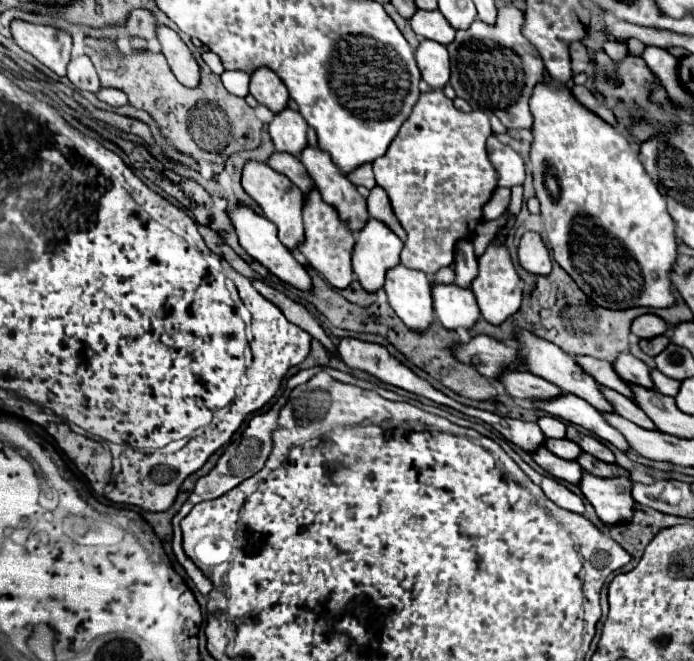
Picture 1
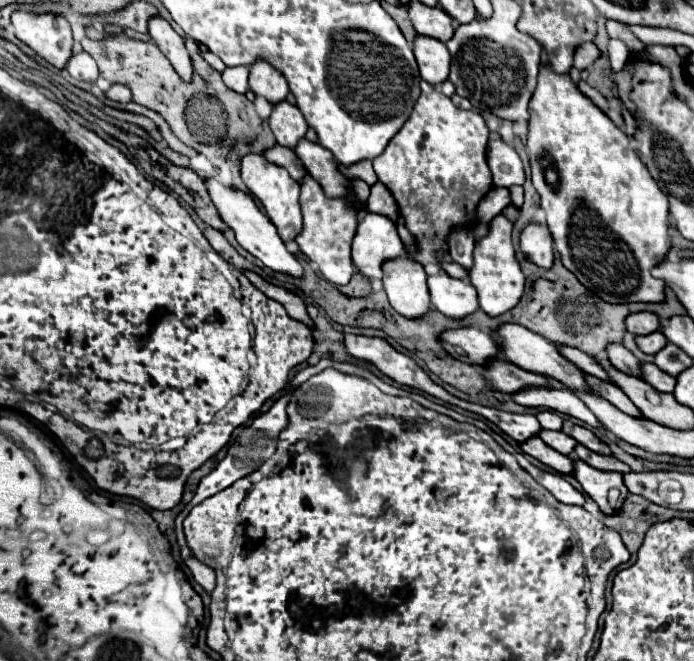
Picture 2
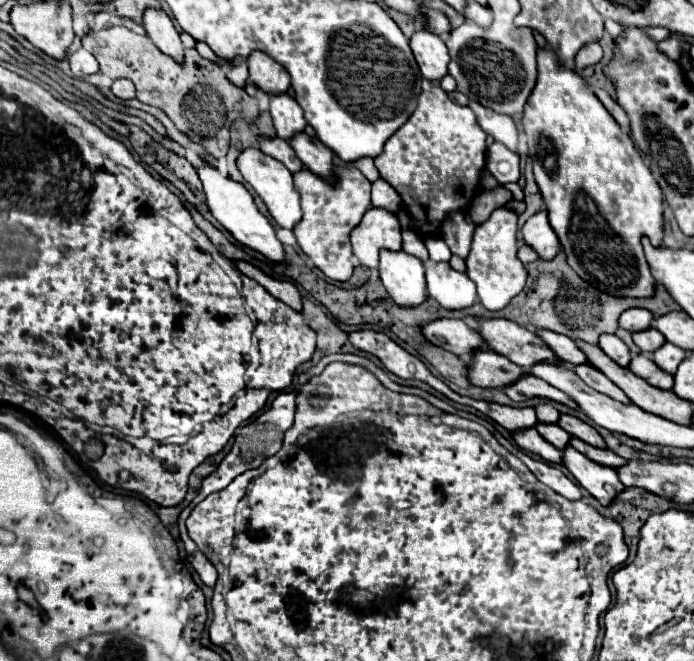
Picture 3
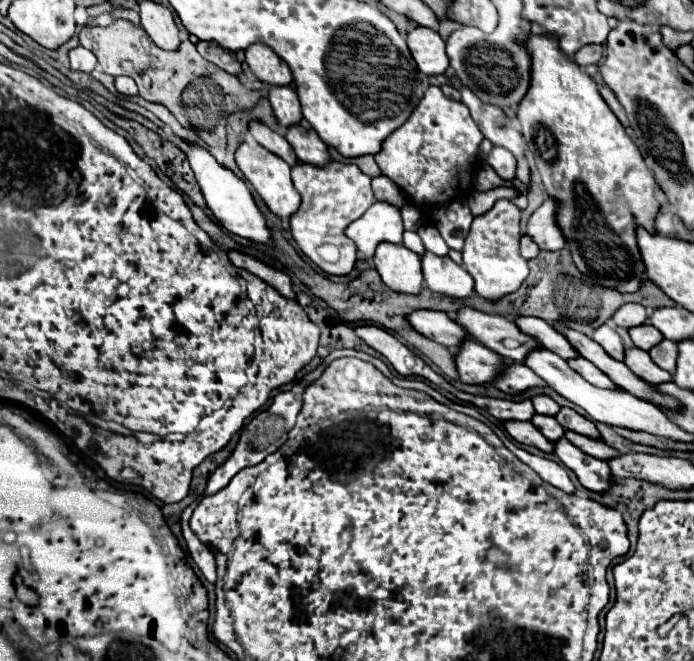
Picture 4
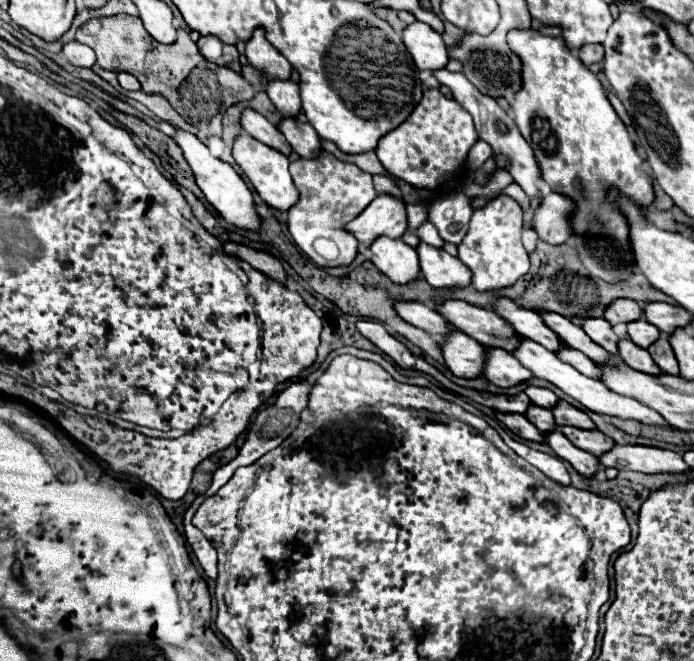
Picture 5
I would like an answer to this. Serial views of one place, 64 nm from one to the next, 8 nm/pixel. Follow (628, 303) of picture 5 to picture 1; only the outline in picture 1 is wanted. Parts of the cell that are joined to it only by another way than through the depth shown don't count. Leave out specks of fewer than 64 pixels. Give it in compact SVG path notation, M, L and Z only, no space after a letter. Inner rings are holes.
M644 314L644 316L634 320L632 332L638 338L652 338L656 334L666 334L668 332L668 324L662 318L654 316L654 314Z

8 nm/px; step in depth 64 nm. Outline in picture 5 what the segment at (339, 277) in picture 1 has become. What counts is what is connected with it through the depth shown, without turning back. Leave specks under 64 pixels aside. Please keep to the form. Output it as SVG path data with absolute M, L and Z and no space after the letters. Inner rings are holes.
M328 152L318 158L298 158L290 162L290 174L300 190L300 200L288 210L288 230L296 246L320 268L350 266L358 252L358 240L344 230L374 198L372 176L362 172L356 164L340 162Z

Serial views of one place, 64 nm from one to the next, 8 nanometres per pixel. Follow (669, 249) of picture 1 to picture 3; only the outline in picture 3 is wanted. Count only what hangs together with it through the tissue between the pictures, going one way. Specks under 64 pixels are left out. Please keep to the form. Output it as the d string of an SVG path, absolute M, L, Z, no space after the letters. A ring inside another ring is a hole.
M538 50L538 82L532 90L522 116L528 152L534 164L534 180L546 204L550 226L554 228L568 264L574 272L604 294L620 298L650 298L656 292L656 280L650 274L642 250L642 236L648 236L652 246L662 246L664 194L642 162L640 152L626 136L618 122L608 114L602 102L594 96L586 80L558 64L554 52Z

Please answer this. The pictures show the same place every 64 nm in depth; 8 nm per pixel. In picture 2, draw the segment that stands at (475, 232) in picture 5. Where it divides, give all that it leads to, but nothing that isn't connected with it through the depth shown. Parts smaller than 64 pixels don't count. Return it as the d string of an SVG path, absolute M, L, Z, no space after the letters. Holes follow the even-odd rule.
M502 214L490 222L490 232L482 238L474 248L474 266L470 270L470 282L478 292L480 308L488 316L500 316L512 310L524 292L524 274L516 262L512 248L512 222L508 222Z

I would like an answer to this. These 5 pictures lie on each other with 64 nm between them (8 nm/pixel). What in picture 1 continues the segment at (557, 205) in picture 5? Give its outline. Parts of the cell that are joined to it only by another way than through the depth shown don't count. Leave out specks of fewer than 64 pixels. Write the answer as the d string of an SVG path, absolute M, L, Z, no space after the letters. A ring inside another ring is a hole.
M526 232L518 248L520 266L534 276L548 276L552 270L552 258L546 246L546 240L536 232Z

